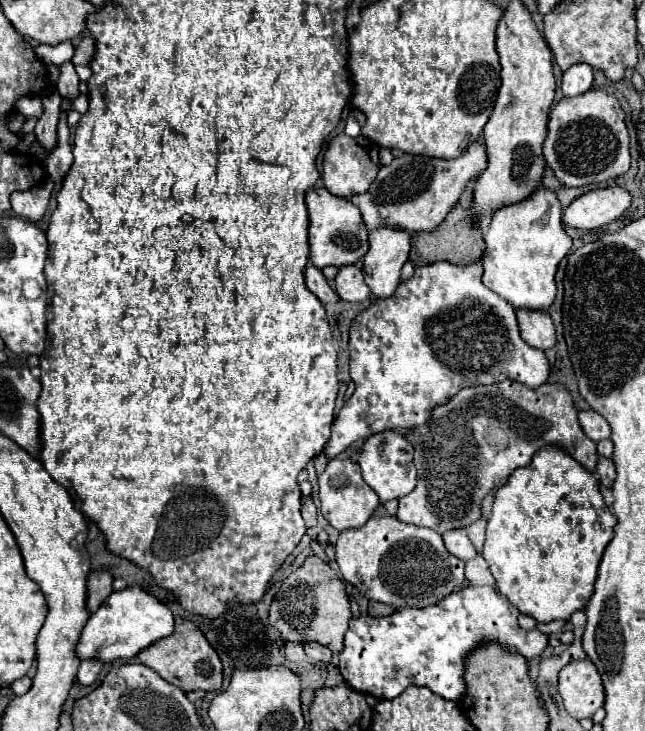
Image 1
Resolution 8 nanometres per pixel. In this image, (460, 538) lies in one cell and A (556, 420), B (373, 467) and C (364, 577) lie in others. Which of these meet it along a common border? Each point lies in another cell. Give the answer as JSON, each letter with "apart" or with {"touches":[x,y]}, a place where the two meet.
{"A":{"touches":[454,529]},"B":"apart","C":{"touches":[449,551]}}

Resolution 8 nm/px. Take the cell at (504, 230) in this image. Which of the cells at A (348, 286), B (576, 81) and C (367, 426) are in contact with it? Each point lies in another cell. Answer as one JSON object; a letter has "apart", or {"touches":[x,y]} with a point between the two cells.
{"A":"apart","B":"apart","C":{"touches":[492,289]}}

